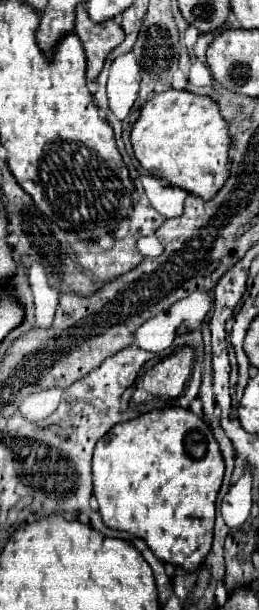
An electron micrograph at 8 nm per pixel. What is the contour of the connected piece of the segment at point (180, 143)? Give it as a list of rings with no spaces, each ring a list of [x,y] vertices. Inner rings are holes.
[[[168,89],[146,101],[132,127],[130,139],[136,159],[148,173],[208,201],[228,179],[230,135],[226,135],[226,131],[228,125],[216,101],[184,89]]]

